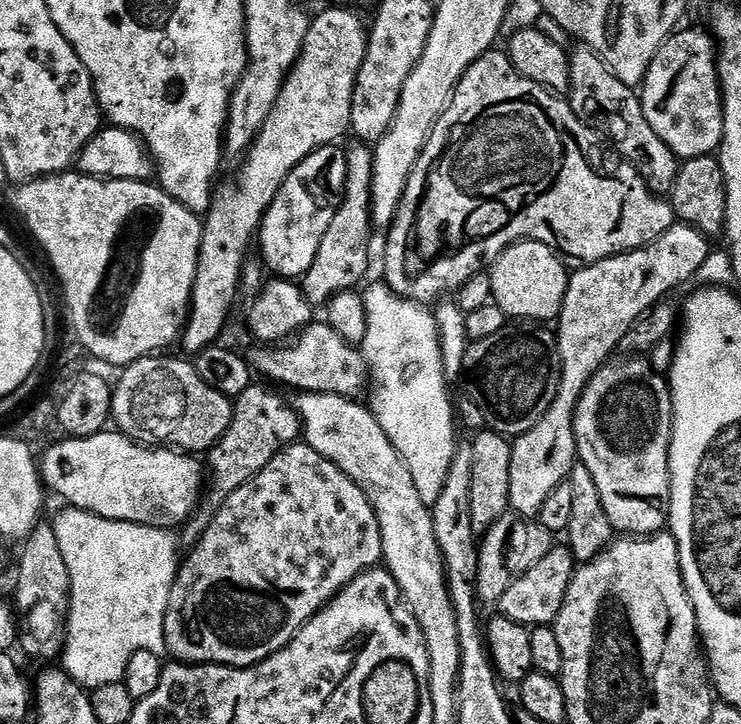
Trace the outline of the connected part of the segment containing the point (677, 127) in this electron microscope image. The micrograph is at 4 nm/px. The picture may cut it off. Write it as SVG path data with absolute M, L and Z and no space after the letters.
M696 28L673 32L658 54L654 54L646 70L644 83L638 88L646 122L654 126L654 134L658 134L658 138L662 138L662 142L666 142L666 146L670 146L672 153L681 161L713 155L724 137L724 95L720 92L718 45L707 31L704 32Z

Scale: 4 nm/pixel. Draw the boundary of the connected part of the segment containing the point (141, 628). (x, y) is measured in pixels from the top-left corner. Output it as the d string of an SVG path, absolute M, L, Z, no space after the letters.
M68 506L63 510L65 512L58 513L56 521L52 520L50 524L57 536L58 548L66 560L70 576L62 668L75 684L85 690L118 684L124 679L126 666L130 666L130 658L134 658L138 650L150 650L162 658L168 656L164 633L166 610L182 563L181 557L176 557L176 540L172 537L175 535L154 526L102 518L93 512L84 511L83 508Z

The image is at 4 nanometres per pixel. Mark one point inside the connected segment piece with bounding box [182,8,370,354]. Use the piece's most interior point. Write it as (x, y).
(313, 110)

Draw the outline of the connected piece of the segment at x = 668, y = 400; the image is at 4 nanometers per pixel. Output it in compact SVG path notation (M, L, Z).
M624 358L621 364L609 362L592 376L591 382L586 386L582 398L576 404L576 417L574 418L574 434L576 435L576 455L579 463L590 470L594 478L594 486L598 486L598 494L602 494L602 506L610 518L613 529L617 533L627 534L632 538L651 538L658 532L668 528L668 511L670 510L670 470L668 469L668 451L672 441L672 390L668 387L667 379L652 369L648 362L640 358Z

